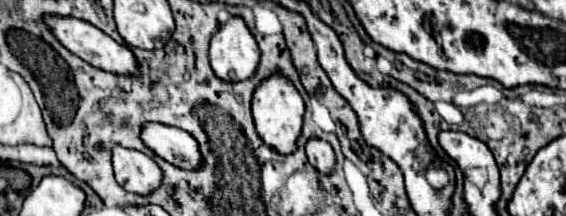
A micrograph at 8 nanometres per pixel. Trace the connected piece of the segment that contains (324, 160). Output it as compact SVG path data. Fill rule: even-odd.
M311 138L305 146L307 150L307 158L309 162L323 174L331 172L333 164L335 164L335 154L333 154L333 148L329 142L325 140L319 140L319 138Z

